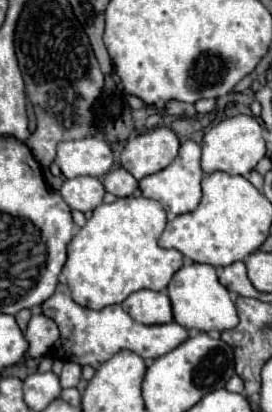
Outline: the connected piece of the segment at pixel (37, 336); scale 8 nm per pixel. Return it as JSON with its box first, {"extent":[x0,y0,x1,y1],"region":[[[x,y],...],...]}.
{"extent":[24,313,60,361],"region":[[[34,313],[32,319],[28,321],[24,337],[28,341],[24,361],[28,361],[28,359],[36,359],[36,357],[46,355],[50,351],[50,347],[58,341],[60,333],[58,333],[58,327],[52,319],[44,317],[42,313]]]}

